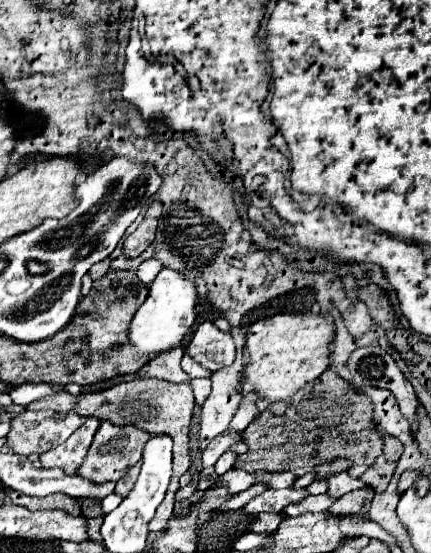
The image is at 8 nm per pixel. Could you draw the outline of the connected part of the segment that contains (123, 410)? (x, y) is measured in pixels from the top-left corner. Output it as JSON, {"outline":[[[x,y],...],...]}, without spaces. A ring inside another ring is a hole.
{"outline":[[[135,378],[127,380],[121,384],[115,384],[107,390],[101,392],[81,392],[77,396],[69,392],[57,392],[43,396],[27,406],[29,410],[55,410],[55,412],[77,412],[79,416],[99,416],[99,420],[109,420],[117,426],[127,426],[133,424],[141,430],[147,430],[151,434],[167,434],[173,438],[173,478],[169,484],[169,490],[165,494],[163,504],[157,508],[155,518],[149,522],[149,530],[161,532],[173,514],[173,504],[175,504],[175,494],[179,490],[179,478],[187,472],[191,464],[189,456],[189,430],[191,430],[191,418],[193,418],[193,408],[195,408],[195,398],[193,398],[193,388],[189,382],[173,384],[165,382],[159,378]]]}

